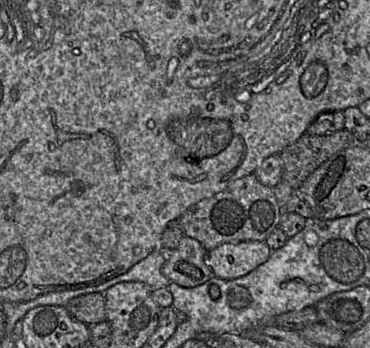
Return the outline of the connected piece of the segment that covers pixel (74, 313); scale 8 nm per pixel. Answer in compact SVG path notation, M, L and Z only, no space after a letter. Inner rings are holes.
M102 293L75 297L64 306L72 318L88 326L106 321L106 300Z

